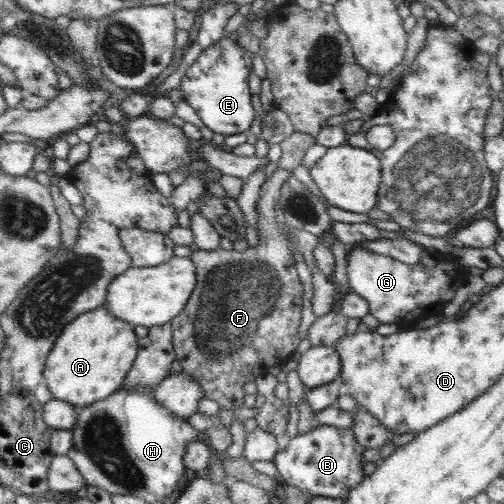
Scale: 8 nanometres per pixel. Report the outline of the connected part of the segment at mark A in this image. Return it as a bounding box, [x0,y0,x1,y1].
[43,306,137,408]

